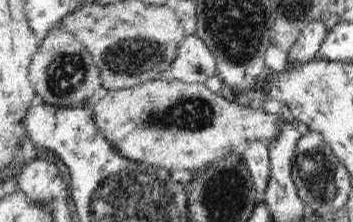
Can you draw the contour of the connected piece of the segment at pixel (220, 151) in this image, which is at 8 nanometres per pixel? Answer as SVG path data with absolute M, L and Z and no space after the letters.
M158 78L129 89L105 92L92 103L95 124L121 155L136 162L145 161L165 169L199 169L215 159L221 159L223 155L237 153L239 147L250 146L255 142L269 146L279 139L283 131L281 128L283 118L277 109L262 104L240 105L223 97L216 89L211 93L201 89L197 123L197 86L198 84L194 83Z

